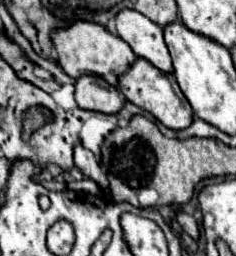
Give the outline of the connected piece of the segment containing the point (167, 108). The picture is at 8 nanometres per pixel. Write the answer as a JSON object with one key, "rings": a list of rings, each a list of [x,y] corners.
{"rings":[[[137,59],[133,67],[121,75],[119,91],[127,97],[127,101],[149,111],[157,121],[161,121],[165,127],[173,131],[185,129],[193,123],[193,109],[189,107],[189,101],[185,99],[185,95],[181,95],[181,89],[177,87],[177,81],[173,79],[173,75],[159,71],[147,59]]]}

